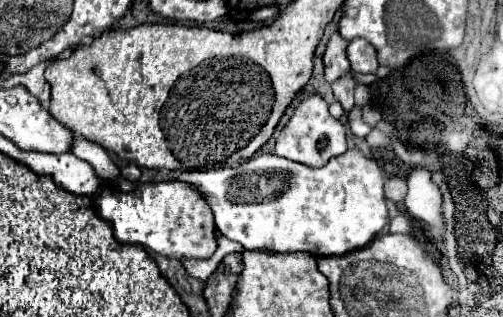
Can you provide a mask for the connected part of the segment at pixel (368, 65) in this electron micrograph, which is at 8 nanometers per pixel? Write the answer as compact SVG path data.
M353 39L349 43L347 59L351 63L351 69L357 71L357 73L375 73L377 67L379 67L375 49L363 39Z

